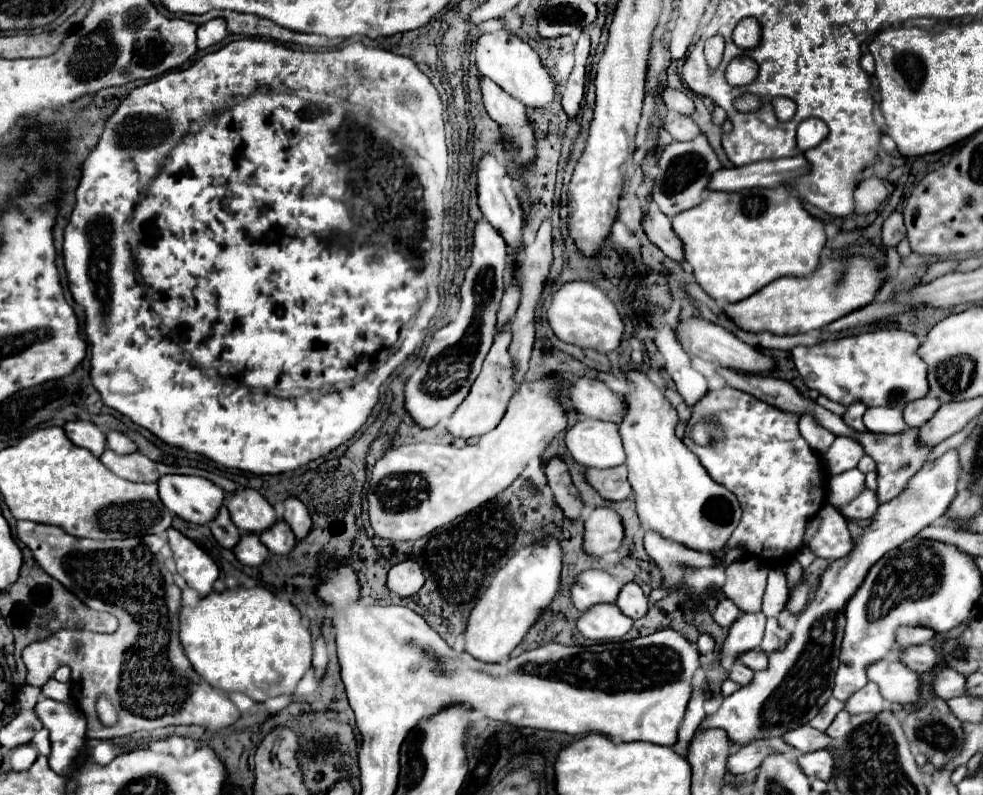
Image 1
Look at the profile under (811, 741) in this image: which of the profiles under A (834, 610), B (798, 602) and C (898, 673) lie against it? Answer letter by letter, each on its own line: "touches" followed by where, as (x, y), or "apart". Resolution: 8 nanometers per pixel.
A: touches (793, 728)
B: apart
C: apart

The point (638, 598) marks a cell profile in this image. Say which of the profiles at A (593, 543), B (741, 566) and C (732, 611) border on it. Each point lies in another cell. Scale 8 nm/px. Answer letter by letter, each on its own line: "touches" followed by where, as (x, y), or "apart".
A: apart
B: apart
C: apart

